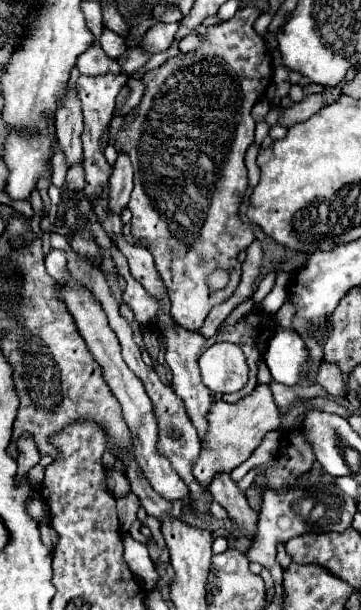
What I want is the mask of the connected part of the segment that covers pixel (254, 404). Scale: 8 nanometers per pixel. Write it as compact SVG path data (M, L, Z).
M258 384L250 396L238 400L236 404L228 404L222 400L214 402L208 412L208 422L210 422L210 428L206 434L208 442L202 446L200 458L194 466L194 476L204 486L212 482L216 472L230 472L242 462L246 462L250 454L260 446L264 436L272 430L278 430L282 424L280 410L272 398L272 390L268 384Z

